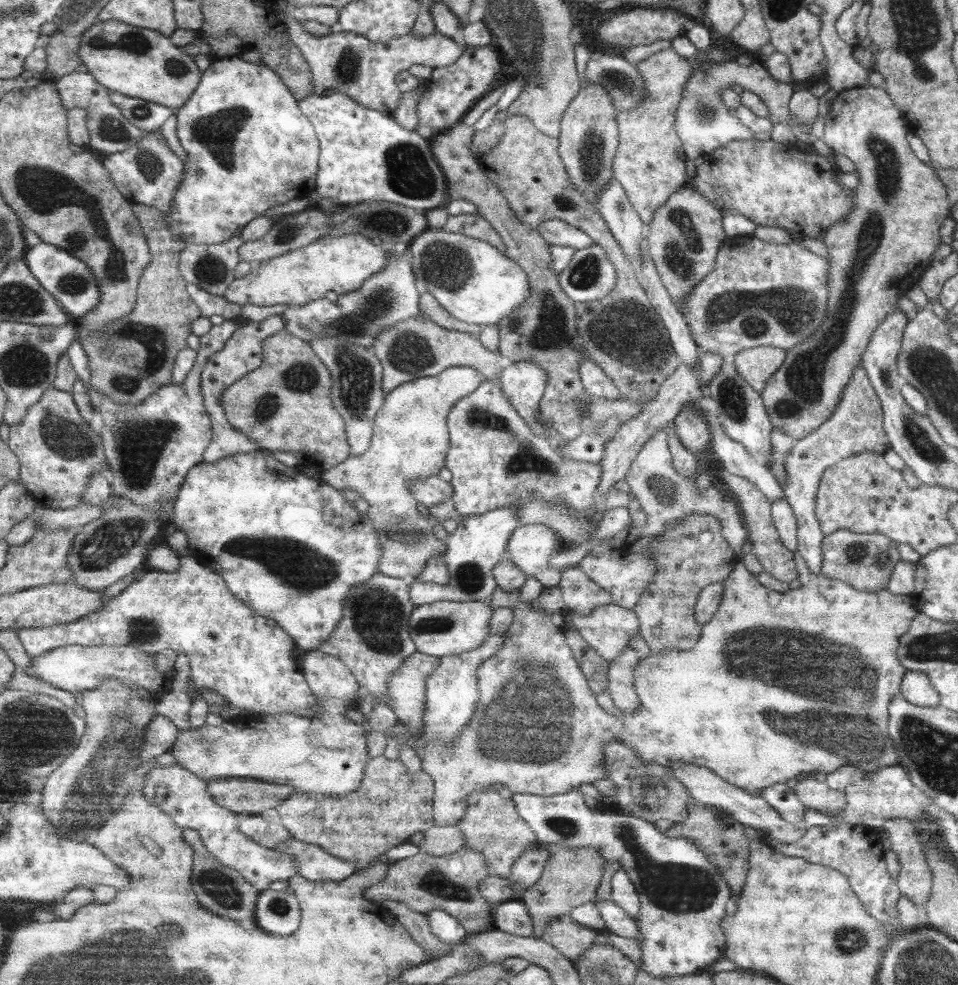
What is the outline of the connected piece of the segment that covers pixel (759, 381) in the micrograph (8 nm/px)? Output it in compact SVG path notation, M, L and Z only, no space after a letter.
M760 346L742 350L731 358L739 375L761 394L767 380L782 366L786 355L784 350Z

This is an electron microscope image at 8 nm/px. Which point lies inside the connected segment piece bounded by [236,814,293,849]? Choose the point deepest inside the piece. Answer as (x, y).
(269, 834)

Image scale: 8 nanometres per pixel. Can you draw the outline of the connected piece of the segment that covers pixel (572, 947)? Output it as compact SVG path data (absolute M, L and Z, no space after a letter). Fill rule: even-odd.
M559 917L548 925L545 937L558 952L576 964L583 950L593 945L596 935L595 929L582 926L570 917Z

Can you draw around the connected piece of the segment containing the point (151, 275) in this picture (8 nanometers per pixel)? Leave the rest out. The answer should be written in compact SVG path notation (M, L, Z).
M133 203L132 210L136 218L140 221L143 233L148 243L151 262L143 271L143 277L137 287L137 300L132 313L126 317L113 320L107 326L100 328L100 331L82 334L80 342L88 357L89 369L91 372L91 387L103 392L109 399L116 404L130 404L138 406L144 404L147 396L150 396L158 388L170 384L172 380L172 367L175 358L180 350L188 347L188 336L191 336L191 324L201 312L198 306L190 299L187 291L188 282L184 281L179 273L179 256L186 247L187 243L180 238L175 238L165 224L164 213L153 206L140 203Z

